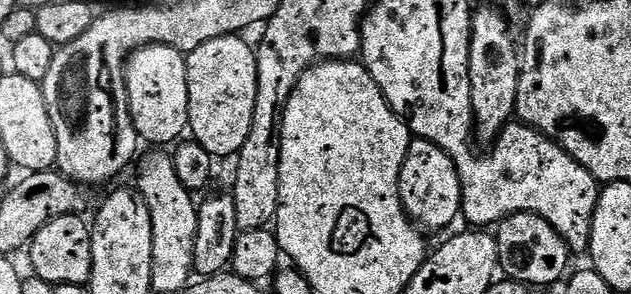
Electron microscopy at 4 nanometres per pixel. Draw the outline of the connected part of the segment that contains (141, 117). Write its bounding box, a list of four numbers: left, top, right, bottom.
[125,44,190,146]

